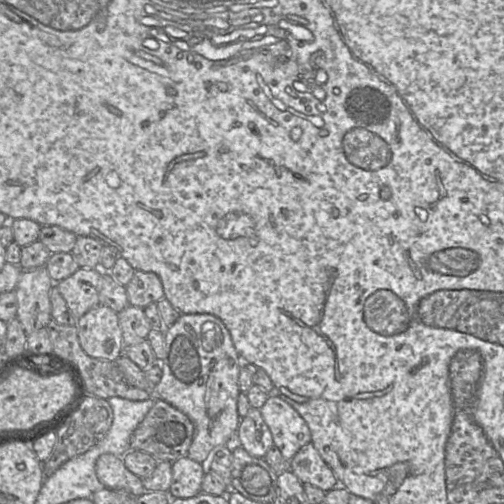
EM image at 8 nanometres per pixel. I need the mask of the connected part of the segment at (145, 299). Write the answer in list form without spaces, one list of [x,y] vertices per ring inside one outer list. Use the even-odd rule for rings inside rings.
[[[135,270],[125,289],[131,306],[144,308],[164,298],[162,282],[153,272]]]

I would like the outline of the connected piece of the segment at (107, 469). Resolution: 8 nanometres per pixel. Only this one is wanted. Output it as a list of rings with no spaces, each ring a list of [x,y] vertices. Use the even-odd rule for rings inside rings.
[[[102,454],[96,462],[96,475],[104,487],[138,497],[147,490],[142,479],[124,465],[123,457]]]

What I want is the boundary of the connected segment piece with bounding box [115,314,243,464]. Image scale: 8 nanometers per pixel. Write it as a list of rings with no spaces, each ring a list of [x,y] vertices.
[[[181,314],[171,326],[164,329],[164,358],[158,362],[161,364],[162,377],[154,386],[148,384],[144,371],[125,355],[122,354],[115,361],[128,384],[150,393],[150,398],[164,400],[190,418],[195,432],[187,456],[201,464],[207,464],[217,447],[234,440],[241,420],[237,409],[240,394],[238,378],[243,362],[231,335],[221,319],[212,314]]]

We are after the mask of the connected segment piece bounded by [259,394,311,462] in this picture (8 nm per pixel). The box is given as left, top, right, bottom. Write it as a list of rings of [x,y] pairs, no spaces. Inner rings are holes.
[[[271,394],[259,409],[269,427],[274,445],[288,462],[304,445],[311,442],[310,429],[300,414],[278,394]]]

